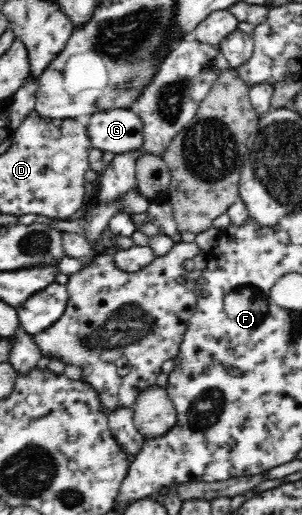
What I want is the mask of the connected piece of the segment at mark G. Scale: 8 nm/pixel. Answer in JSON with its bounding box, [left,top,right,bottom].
[86,108,144,155]

